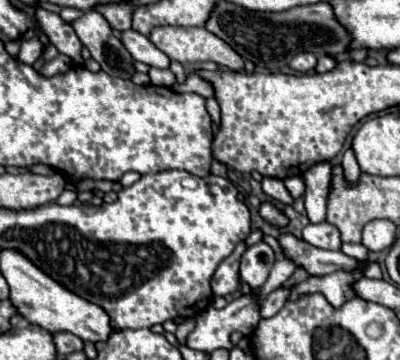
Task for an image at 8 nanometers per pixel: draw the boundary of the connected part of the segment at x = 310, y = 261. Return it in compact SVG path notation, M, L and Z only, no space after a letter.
M290 233L280 235L278 241L284 247L284 255L296 261L308 275L328 275L338 269L350 271L360 265L356 259L344 255L342 251L326 251L326 249L312 247Z

